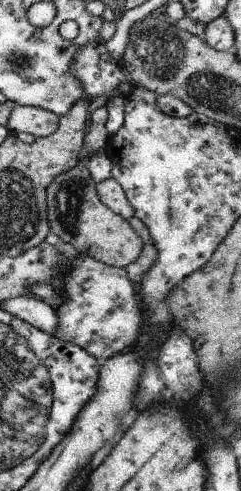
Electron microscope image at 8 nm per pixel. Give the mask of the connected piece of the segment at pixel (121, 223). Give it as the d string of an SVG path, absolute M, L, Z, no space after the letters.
M79 158L76 165L58 174L44 192L49 232L53 232L59 242L73 245L79 254L112 267L124 268L137 260L144 245L141 233L131 229L126 218L111 212L97 198L85 158Z

